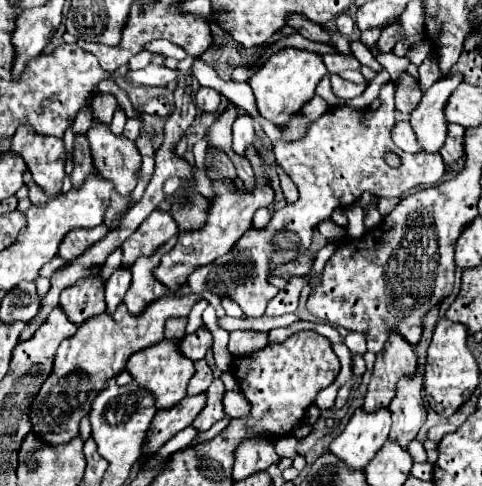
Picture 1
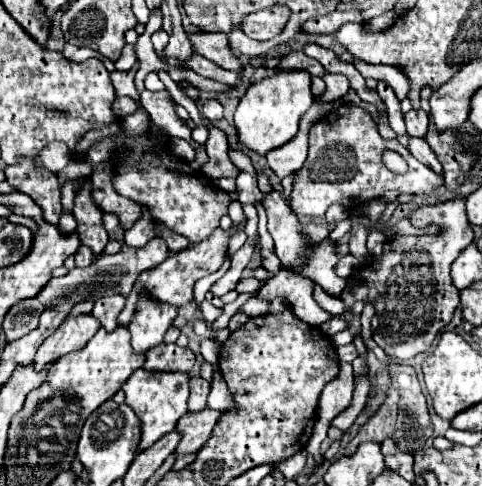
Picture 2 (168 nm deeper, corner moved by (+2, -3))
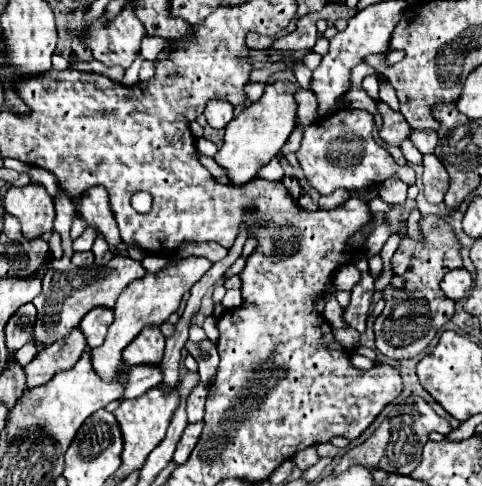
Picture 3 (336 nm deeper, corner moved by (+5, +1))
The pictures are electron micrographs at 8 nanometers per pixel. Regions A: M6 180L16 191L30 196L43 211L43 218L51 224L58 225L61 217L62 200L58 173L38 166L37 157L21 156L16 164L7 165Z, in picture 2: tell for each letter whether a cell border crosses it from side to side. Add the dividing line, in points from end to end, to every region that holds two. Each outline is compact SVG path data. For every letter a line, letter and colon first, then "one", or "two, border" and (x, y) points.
A: one

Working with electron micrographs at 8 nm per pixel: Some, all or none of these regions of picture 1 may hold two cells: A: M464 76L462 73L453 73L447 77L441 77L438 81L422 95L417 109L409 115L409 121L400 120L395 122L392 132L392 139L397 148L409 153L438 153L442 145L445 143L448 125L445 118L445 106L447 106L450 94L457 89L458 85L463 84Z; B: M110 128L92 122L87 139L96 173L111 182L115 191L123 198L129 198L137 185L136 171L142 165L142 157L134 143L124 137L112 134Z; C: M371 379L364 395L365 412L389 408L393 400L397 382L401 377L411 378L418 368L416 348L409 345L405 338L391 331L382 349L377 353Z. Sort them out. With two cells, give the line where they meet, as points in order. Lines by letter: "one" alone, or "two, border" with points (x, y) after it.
A: two, border (408, 121), (417, 142), (424, 151)
B: one
C: one

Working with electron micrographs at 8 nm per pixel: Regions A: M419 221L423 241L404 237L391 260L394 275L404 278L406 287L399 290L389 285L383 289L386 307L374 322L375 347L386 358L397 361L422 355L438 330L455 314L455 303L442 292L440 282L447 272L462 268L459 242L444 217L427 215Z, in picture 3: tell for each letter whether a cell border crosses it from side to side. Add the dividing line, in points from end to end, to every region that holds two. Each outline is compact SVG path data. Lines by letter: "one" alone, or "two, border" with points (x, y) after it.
A: one

